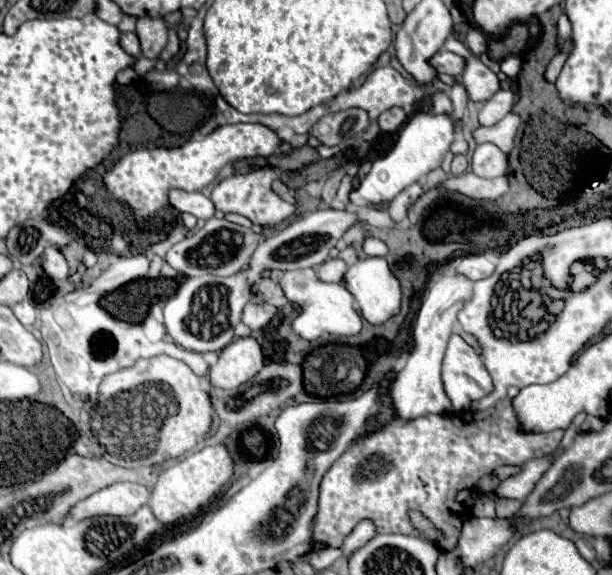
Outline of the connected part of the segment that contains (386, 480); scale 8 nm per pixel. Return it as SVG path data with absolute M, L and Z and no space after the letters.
M510 398L500 400L494 408L482 410L482 412L464 412L464 414L428 414L428 416L420 416L416 420L394 420L390 424L386 424L382 430L364 436L360 440L356 440L352 446L348 446L348 450L330 466L330 470L324 474L322 482L320 482L320 498L318 498L318 512L316 512L316 520L312 520L312 544L320 542L324 546L332 546L332 548L340 548L344 538L348 536L348 532L352 532L352 528L360 522L360 520L372 520L376 524L378 532L394 532L394 534L406 534L406 536L420 536L420 532L416 532L416 528L410 522L408 512L416 510L420 512L424 518L428 518L432 522L432 526L440 532L442 538L438 538L438 548L442 552L450 552L452 548L456 548L456 540L460 538L460 528L464 524L464 520L470 516L470 510L462 504L456 502L456 496L462 488L474 488L474 480L480 478L482 474L492 474L494 468L502 466L502 464L524 464L528 458L540 458L540 456L552 456L558 448L558 430L554 432L520 432L520 424L516 424L516 412L512 412L512 402Z

